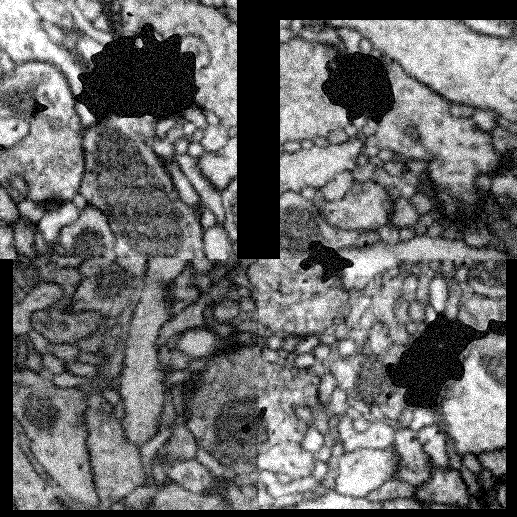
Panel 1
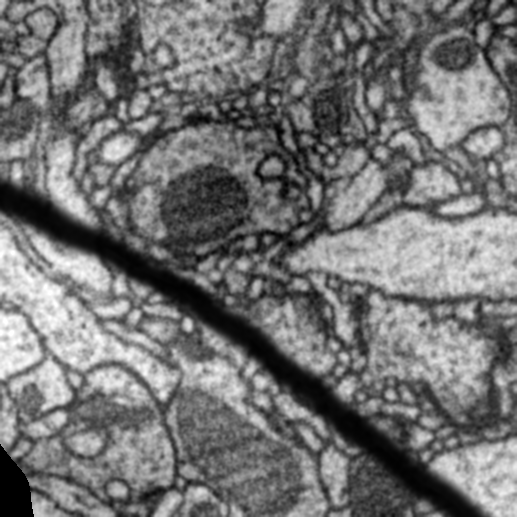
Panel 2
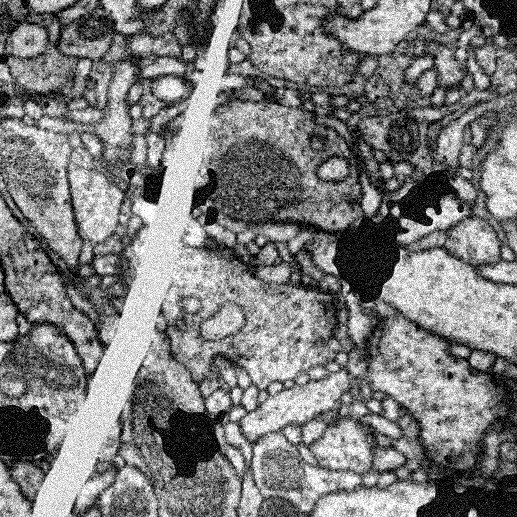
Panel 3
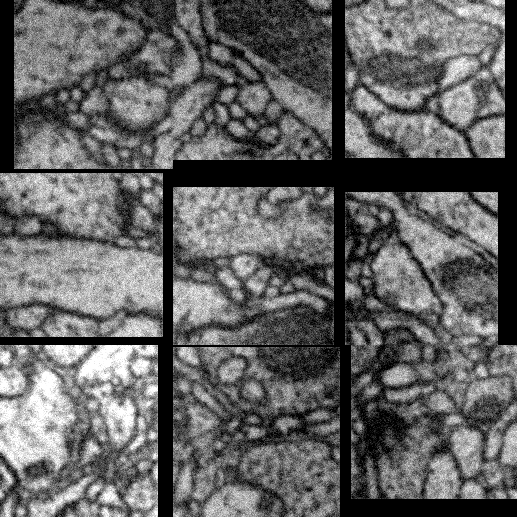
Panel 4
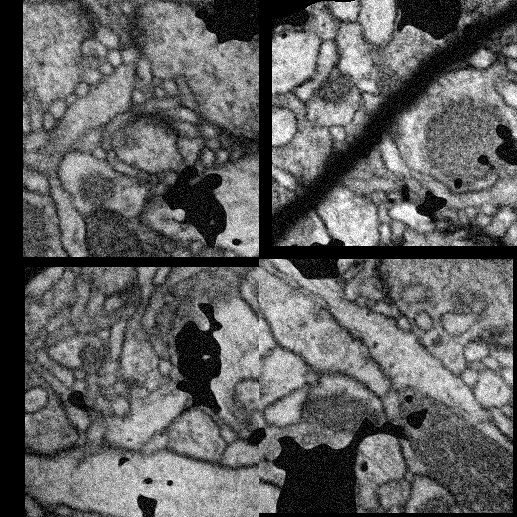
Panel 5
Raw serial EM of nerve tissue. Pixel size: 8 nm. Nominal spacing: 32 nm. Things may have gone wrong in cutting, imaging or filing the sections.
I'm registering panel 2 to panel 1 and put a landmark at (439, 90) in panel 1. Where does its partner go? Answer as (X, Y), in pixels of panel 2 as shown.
(417, 299)

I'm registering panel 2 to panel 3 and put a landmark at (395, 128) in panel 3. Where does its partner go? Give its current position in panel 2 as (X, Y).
(319, 104)

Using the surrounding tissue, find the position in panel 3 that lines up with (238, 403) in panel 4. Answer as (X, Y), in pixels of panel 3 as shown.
(335, 134)

